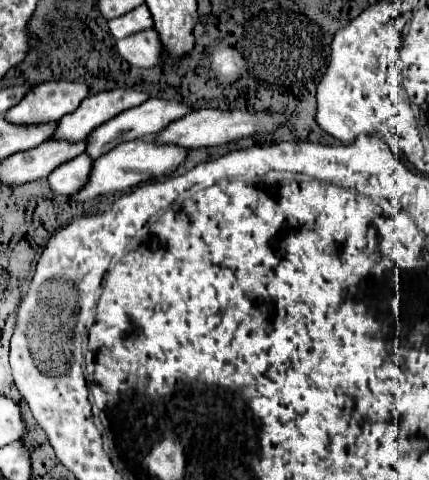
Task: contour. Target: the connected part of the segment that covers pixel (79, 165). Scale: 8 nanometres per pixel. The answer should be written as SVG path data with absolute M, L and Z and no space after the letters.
M81 154L81 156L73 158L71 162L65 162L65 164L57 166L47 176L51 190L55 194L65 194L65 196L77 192L87 182L91 164L93 164L93 160L87 154Z

